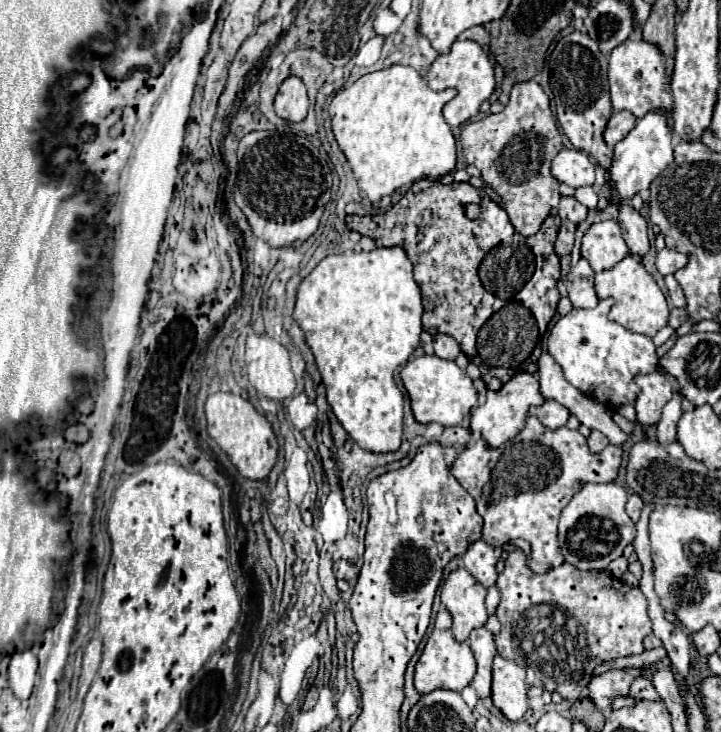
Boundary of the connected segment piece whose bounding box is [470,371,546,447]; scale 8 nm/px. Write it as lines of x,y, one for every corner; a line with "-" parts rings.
526,371
516,373
500,391
488,391
488,399
482,407
478,407
472,417
470,417
470,431
480,433
490,447
498,447
506,441
510,441
526,421
526,413
532,405
544,403
544,395
540,393
540,383
538,377

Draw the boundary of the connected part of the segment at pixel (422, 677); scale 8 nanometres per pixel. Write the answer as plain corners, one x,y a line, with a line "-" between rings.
440,609
434,621
434,629
430,633
430,639
424,647
424,653
416,665
416,673
414,673
414,687
420,693
432,693
436,689
452,689
452,691
462,691
470,681
472,675
476,673
476,659
474,653
468,645
468,641
456,641
452,635
452,615
448,613
448,609

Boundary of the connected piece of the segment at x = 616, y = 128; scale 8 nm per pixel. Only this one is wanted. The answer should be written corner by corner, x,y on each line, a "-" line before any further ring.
628,111
614,113
604,131
606,145
612,149
620,139
624,139
624,135
628,135
628,131
632,131
634,125
636,125
636,119
632,119
632,115
628,115

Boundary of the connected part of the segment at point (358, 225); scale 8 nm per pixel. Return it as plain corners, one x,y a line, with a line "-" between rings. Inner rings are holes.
416,181
408,193
390,209
380,215
350,215
346,217
348,229
368,235
378,247
402,247
414,265
416,283
422,289
422,327
430,335
452,335
462,351
472,359
476,357
476,335
480,327
506,305
504,299
488,293
478,277
482,257
498,243
526,243
526,239
512,229
512,223
502,207
498,207
484,189
474,189
470,183
444,185
440,181
-
478,203
480,217
468,219
466,205

